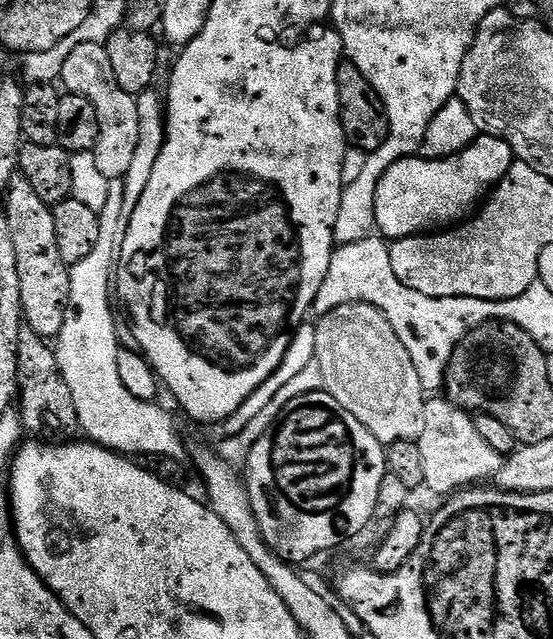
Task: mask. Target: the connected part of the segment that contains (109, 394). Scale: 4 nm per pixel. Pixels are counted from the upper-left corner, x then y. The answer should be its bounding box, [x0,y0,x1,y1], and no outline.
[56,151,182,459]

